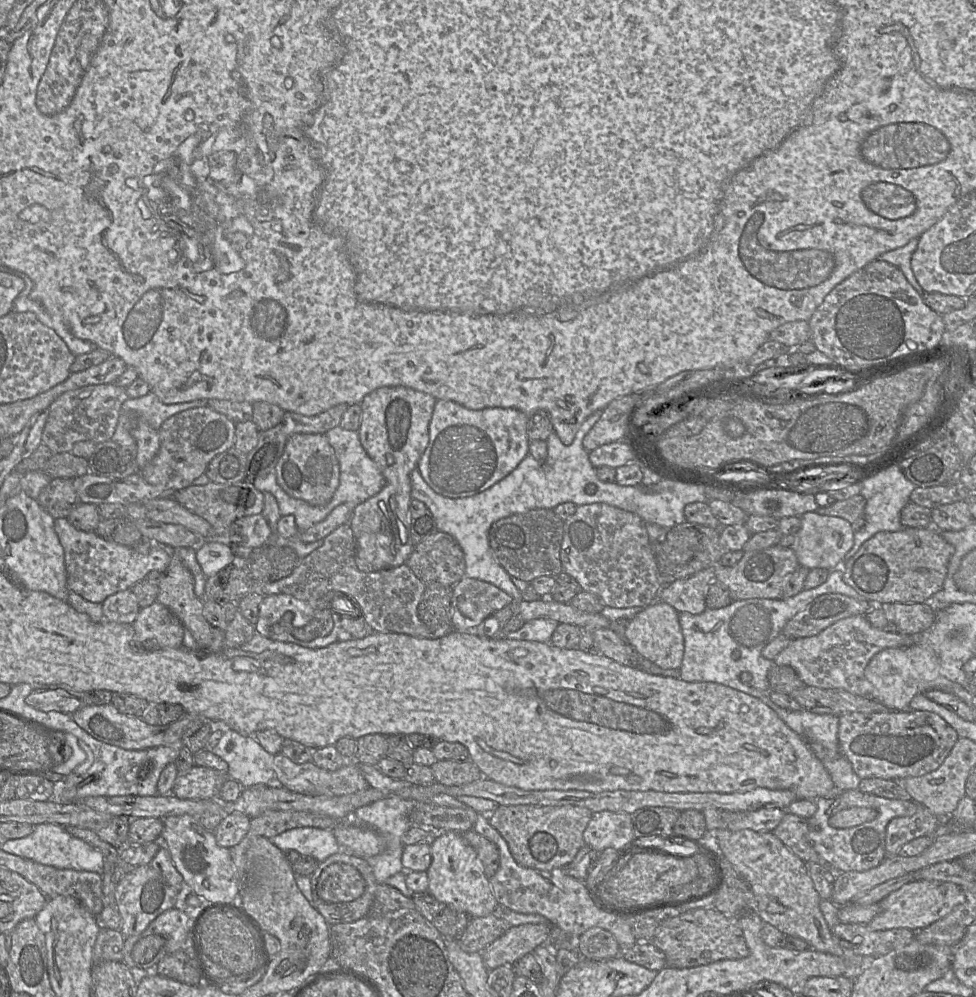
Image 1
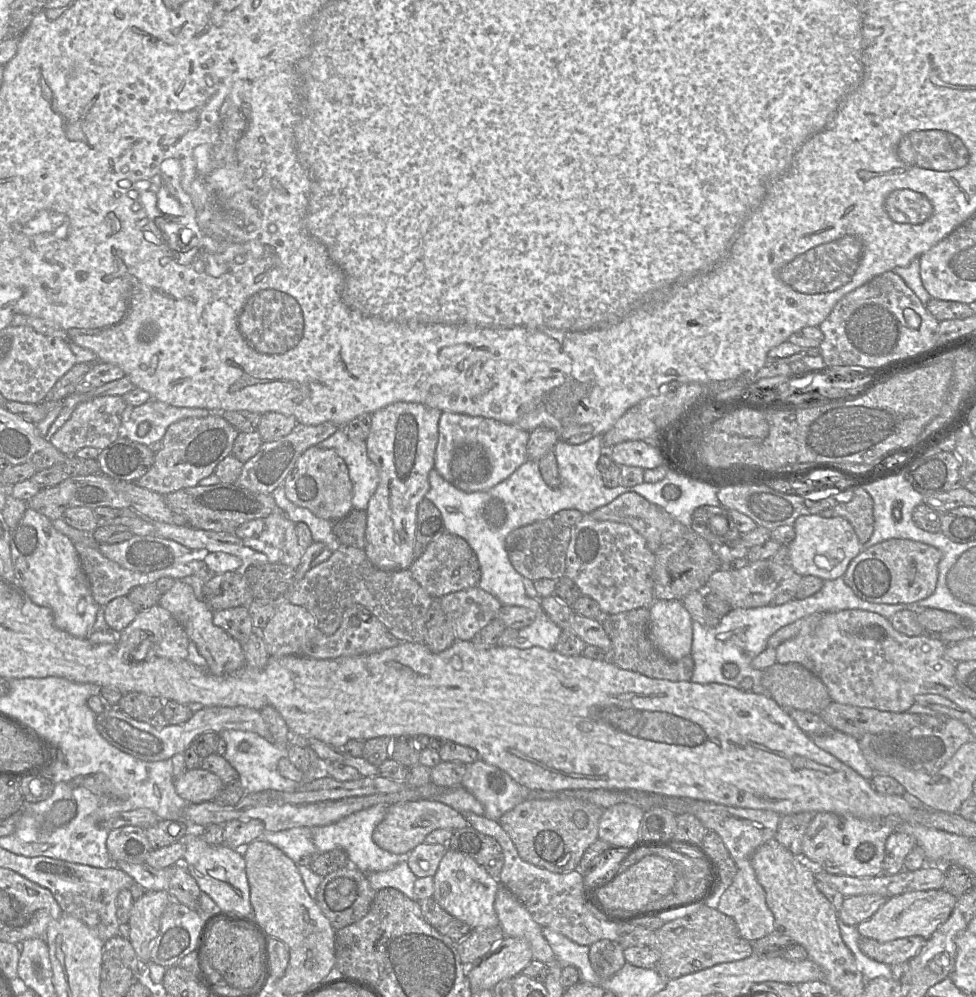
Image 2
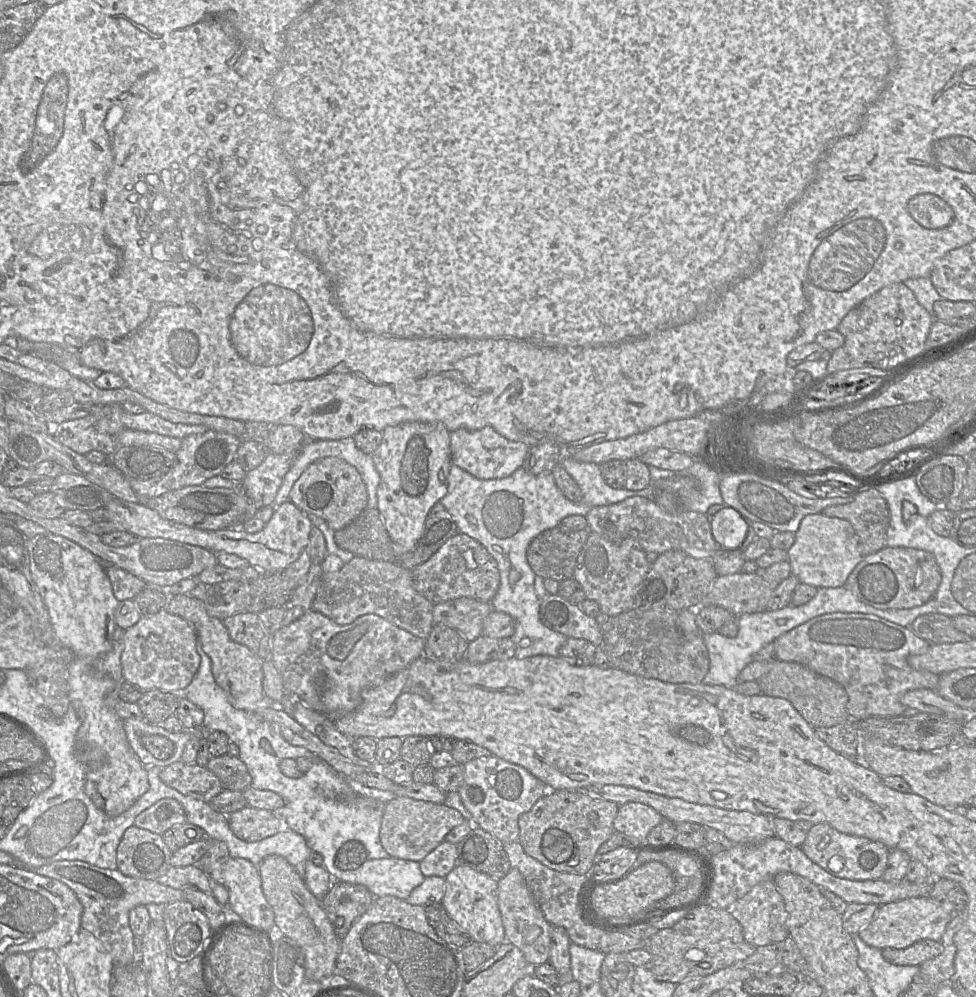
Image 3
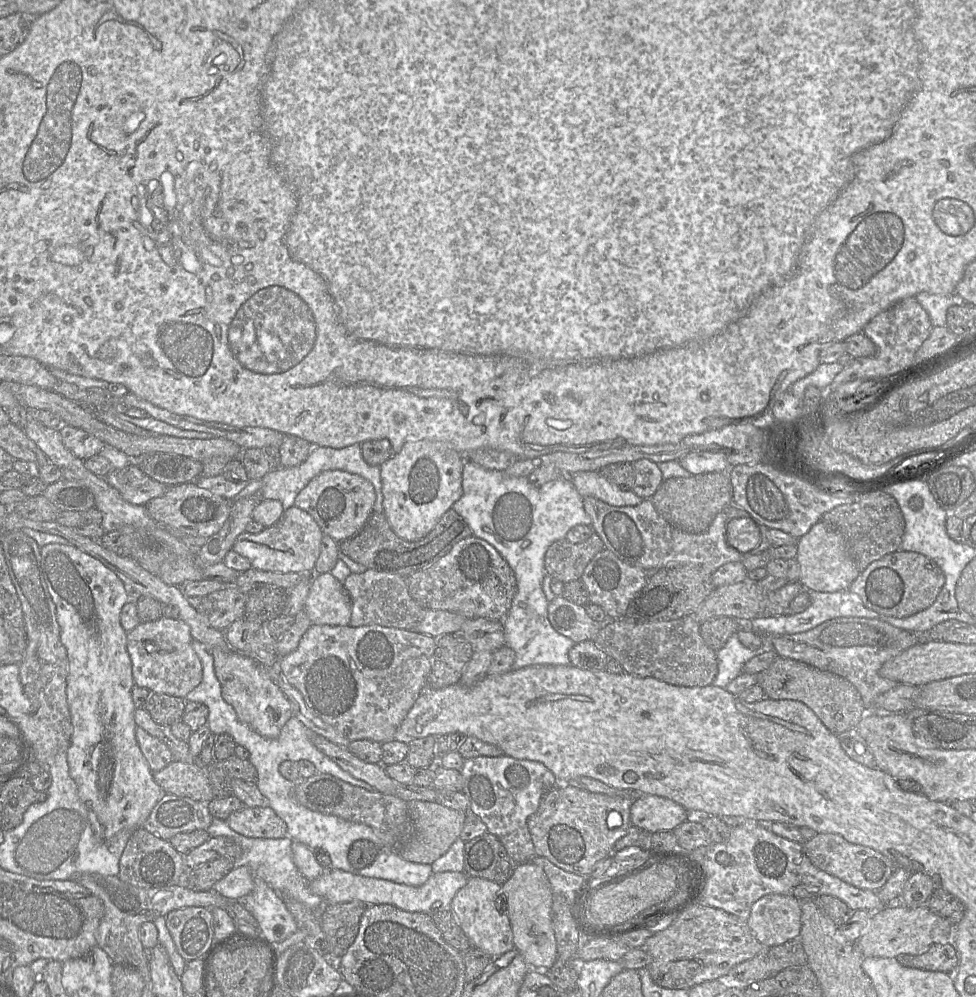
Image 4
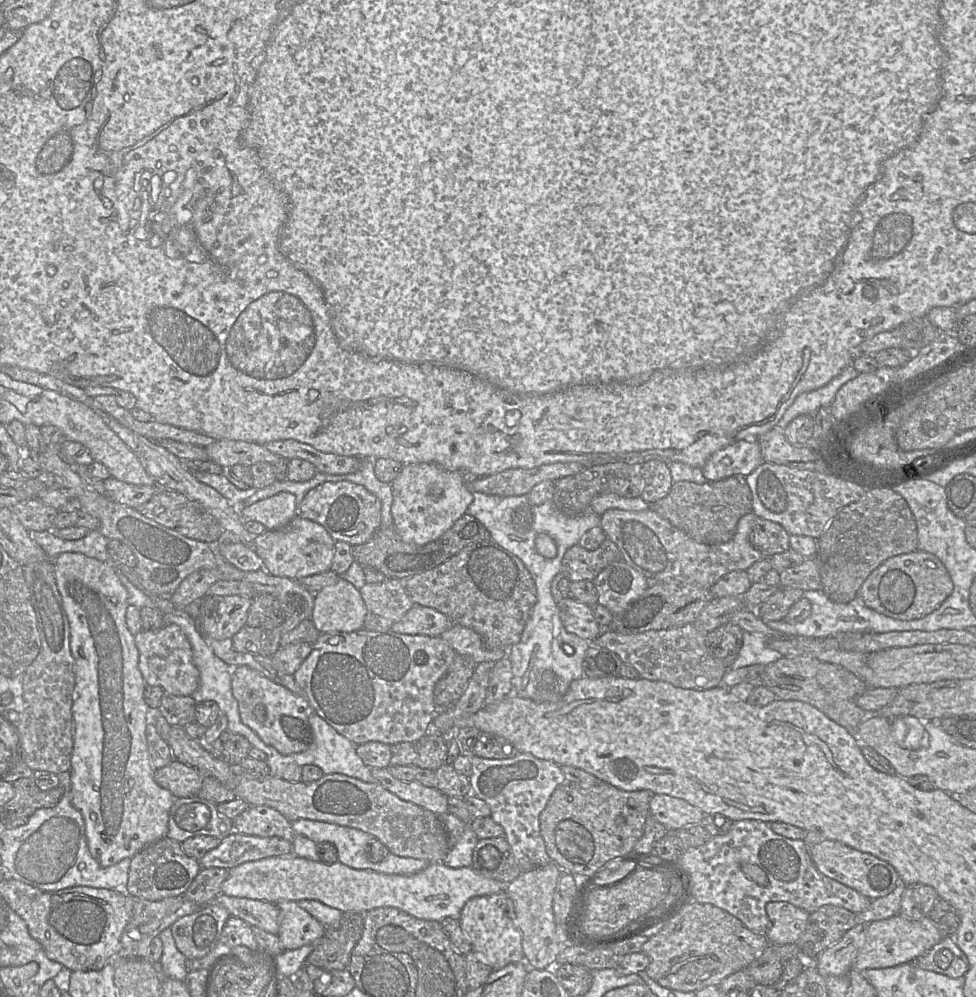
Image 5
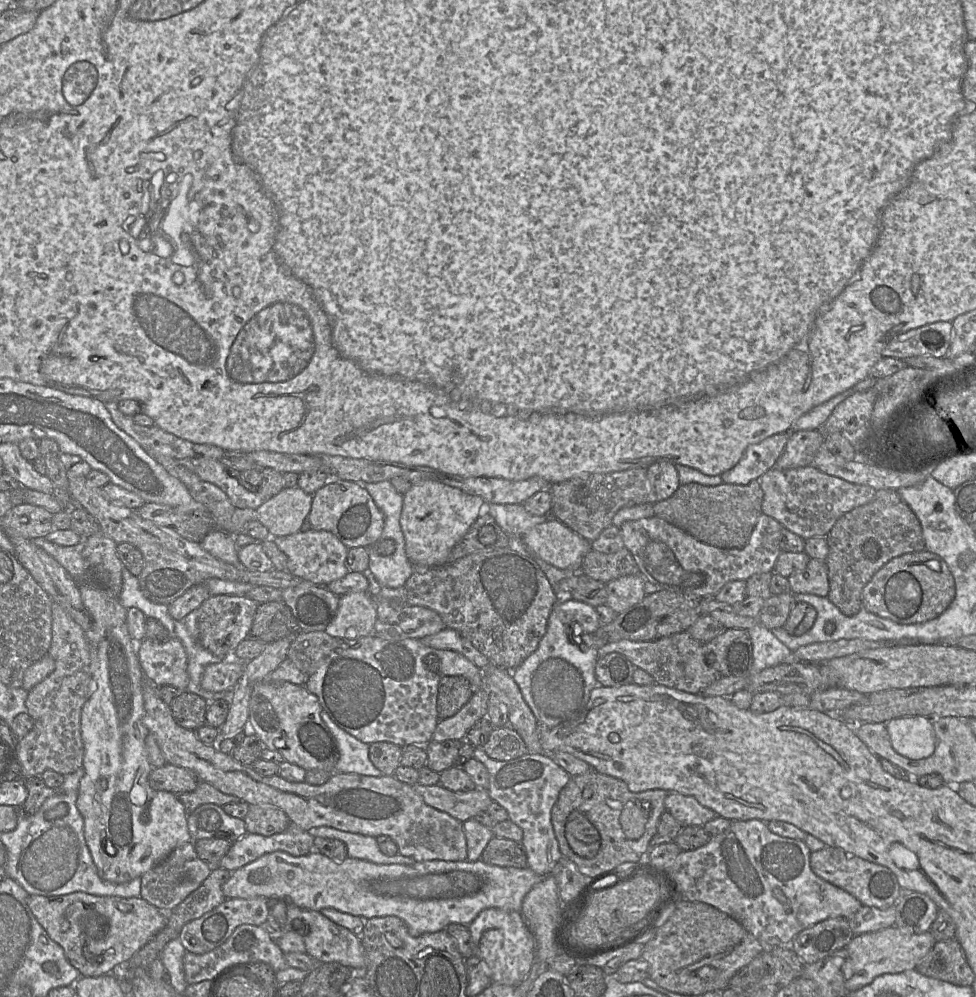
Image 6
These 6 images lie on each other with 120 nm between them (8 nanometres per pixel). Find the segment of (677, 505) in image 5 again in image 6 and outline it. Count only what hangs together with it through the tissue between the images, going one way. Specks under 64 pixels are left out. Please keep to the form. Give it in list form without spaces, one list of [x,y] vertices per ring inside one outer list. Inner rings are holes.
[[[757,480],[747,485],[681,484],[667,499],[654,503],[654,516],[681,528],[701,542],[720,548],[744,548],[762,514],[763,491]]]

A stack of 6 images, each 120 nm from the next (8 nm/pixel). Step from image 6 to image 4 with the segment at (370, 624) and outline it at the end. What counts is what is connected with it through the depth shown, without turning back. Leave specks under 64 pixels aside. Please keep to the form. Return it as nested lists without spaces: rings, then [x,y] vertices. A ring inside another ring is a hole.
[[[314,573],[305,612],[315,625],[348,626],[351,600],[343,584],[331,573]]]

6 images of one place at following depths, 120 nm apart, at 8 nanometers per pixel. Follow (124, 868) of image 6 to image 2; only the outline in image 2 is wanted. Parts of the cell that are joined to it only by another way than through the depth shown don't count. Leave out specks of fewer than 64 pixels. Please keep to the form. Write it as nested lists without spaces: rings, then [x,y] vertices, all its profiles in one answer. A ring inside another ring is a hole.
[[[28,507],[17,526],[11,529],[10,548],[17,584],[31,601],[39,606],[50,608],[55,625],[59,629],[78,638],[88,638],[100,605],[93,598],[89,581],[73,542],[57,531],[50,519]]]

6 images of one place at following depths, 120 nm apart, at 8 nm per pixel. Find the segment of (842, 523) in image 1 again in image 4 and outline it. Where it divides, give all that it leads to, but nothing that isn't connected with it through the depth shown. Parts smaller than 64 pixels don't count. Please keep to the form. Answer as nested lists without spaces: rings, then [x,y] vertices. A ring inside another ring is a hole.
[[[822,520],[814,524],[808,533],[797,539],[796,546],[795,559],[800,567],[798,582],[808,591],[846,590],[859,575],[859,569],[849,554],[844,536]]]

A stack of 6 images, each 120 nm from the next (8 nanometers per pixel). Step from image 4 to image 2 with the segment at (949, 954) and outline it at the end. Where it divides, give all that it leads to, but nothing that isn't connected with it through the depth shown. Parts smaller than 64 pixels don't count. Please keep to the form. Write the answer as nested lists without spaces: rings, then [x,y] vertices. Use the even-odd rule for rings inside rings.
[[[922,936],[898,938],[888,942],[879,942],[871,938],[859,939],[860,950],[869,958],[888,965],[908,964],[925,945]]]

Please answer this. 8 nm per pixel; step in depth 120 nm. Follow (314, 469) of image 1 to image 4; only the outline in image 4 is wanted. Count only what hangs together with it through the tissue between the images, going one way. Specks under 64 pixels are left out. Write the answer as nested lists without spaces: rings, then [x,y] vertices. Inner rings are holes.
[[[327,470],[314,477],[297,495],[294,506],[309,513],[325,535],[338,543],[351,538],[373,512],[376,495],[365,478],[342,470]]]

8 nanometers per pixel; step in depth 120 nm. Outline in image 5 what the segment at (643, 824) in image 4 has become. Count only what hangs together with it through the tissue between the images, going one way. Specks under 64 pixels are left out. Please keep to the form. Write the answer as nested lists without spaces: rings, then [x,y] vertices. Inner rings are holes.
[[[655,794],[649,802],[649,815],[668,831],[677,831],[684,826],[700,824],[704,815],[708,814],[681,798]]]

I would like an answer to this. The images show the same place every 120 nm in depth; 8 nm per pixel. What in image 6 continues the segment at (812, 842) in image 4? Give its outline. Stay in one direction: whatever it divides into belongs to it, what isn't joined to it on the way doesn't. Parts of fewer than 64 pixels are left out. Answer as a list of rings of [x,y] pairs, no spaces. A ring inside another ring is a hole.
[[[826,846],[811,852],[810,865],[816,875],[846,890],[864,906],[888,908],[895,905],[902,896],[902,888],[896,875],[890,869],[847,853],[841,848]]]

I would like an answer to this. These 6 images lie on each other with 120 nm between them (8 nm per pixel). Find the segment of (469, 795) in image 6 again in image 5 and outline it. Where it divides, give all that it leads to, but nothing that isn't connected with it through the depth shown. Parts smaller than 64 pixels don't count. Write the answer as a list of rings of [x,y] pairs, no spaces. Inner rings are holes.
[[[372,767],[371,774],[375,782],[404,801],[412,802],[437,815],[449,812],[448,796],[435,787],[426,787],[416,780],[399,780],[390,774],[388,768]]]

